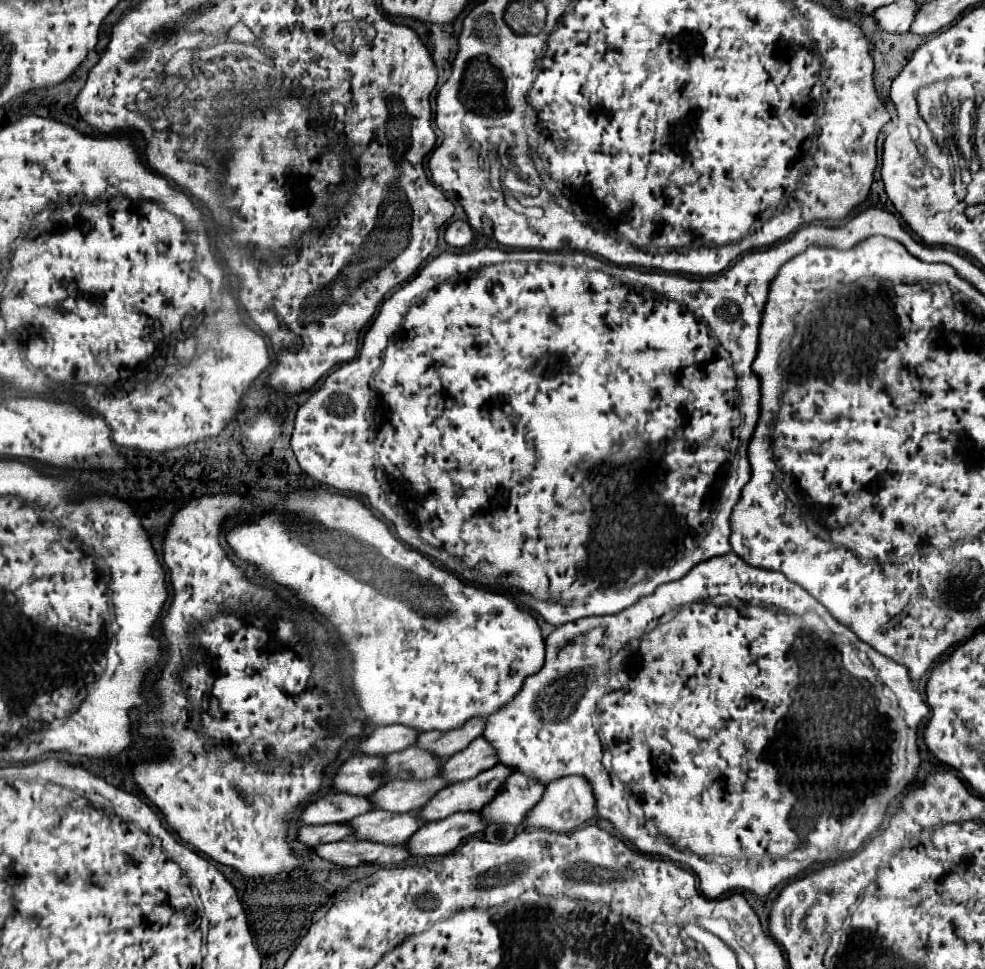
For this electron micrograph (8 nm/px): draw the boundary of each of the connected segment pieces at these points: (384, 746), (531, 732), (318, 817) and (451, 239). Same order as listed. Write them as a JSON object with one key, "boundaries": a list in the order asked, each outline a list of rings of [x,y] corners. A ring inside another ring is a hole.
{"boundaries":[[[[381,726],[377,728],[367,740],[361,742],[359,750],[363,754],[393,754],[393,752],[401,752],[409,746],[415,746],[417,738],[419,738],[419,730],[415,728],[407,728],[407,726]]],[[[733,552],[723,556],[723,558],[711,558],[707,562],[701,562],[687,576],[683,576],[679,582],[669,582],[669,584],[657,588],[655,594],[637,600],[631,608],[627,608],[627,610],[623,610],[619,614],[613,614],[613,616],[591,616],[591,618],[581,618],[577,622],[569,622],[569,624],[557,626],[549,634],[545,644],[547,644],[545,646],[547,648],[547,656],[545,656],[543,668],[537,674],[531,674],[523,682],[519,694],[511,702],[507,702],[503,708],[499,708],[495,714],[491,714],[487,718],[487,726],[485,726],[483,738],[487,738],[495,746],[495,752],[497,752],[501,764],[513,766],[517,772],[523,772],[527,776],[535,776],[537,780],[541,780],[545,784],[551,782],[551,780],[557,780],[561,776],[571,776],[571,774],[579,774],[579,776],[589,778],[589,782],[593,786],[593,792],[595,792],[595,798],[597,798],[597,812],[603,818],[607,818],[621,834],[631,838],[631,842],[635,846],[639,846],[641,852],[659,854],[659,856],[665,856],[665,858],[669,858],[673,862],[683,862],[689,868],[693,868],[697,872],[697,876],[699,876],[701,890],[703,890],[703,894],[707,898],[719,898],[721,894],[725,894],[729,890],[741,890],[741,888],[749,890],[749,892],[755,892],[759,896],[767,896],[777,884],[781,884],[783,880],[789,880],[789,878],[803,873],[812,864],[836,861],[841,859],[845,852],[846,854],[853,853],[853,850],[857,850],[857,848],[862,846],[861,844],[863,844],[863,840],[867,836],[871,836],[881,826],[889,800],[893,800],[897,794],[903,792],[903,788],[911,783],[913,784],[916,780],[915,770],[919,766],[919,752],[917,752],[917,744],[915,744],[915,734],[917,734],[917,726],[921,724],[921,720],[927,718],[929,706],[925,704],[921,694],[917,690],[913,690],[909,674],[907,674],[907,668],[897,664],[897,662],[893,662],[891,658],[879,654],[867,642],[863,642],[853,630],[849,630],[843,624],[839,624],[831,616],[831,612],[823,604],[819,604],[815,598],[811,598],[811,594],[807,594],[799,584],[787,580],[779,572],[749,566]],[[667,604],[685,605],[677,607],[676,612],[667,613]],[[811,632],[819,632],[819,642],[815,642],[815,650],[811,650]],[[585,636],[591,638],[591,642],[593,642],[589,646],[589,650],[587,650],[587,638]],[[633,640],[639,640],[639,648],[637,648],[637,652],[631,654],[629,652],[629,644]],[[591,656],[597,656],[597,658],[593,660],[595,664],[589,668],[587,666],[587,662],[589,662],[587,658],[591,658]],[[620,668],[623,670],[623,688],[621,688],[621,692],[617,692],[617,690],[611,692],[611,690],[607,690],[609,677],[613,671],[619,671]],[[793,690],[795,690],[797,698],[791,704],[791,692]],[[599,701],[601,701],[601,710],[603,710],[603,714],[601,714],[603,732],[605,732],[605,736],[615,736],[615,742],[612,742],[609,747],[606,745],[605,752],[603,742],[601,743],[600,741],[601,732],[597,732],[595,726],[593,726],[593,720],[599,719],[599,712],[596,709],[596,703]],[[789,708],[791,708],[791,720],[803,720],[803,722],[795,722],[795,724],[801,724],[799,728],[795,728],[795,724],[789,726],[791,738],[795,738],[795,742],[799,742],[799,750],[807,750],[809,748],[807,754],[819,754],[819,770],[817,770],[817,762],[815,762],[813,768],[811,768],[813,774],[811,774],[811,784],[809,786],[807,786],[807,766],[811,766],[809,764],[811,758],[787,758],[787,756],[781,758],[781,754],[793,754],[793,750],[787,748],[787,744],[781,744],[781,740],[775,746],[781,722],[787,718]]],[[[329,794],[305,806],[301,814],[303,824],[331,824],[331,822],[349,822],[355,816],[373,810],[373,804],[367,796],[351,794]]],[[[461,220],[451,222],[447,226],[447,230],[445,230],[445,242],[449,246],[465,248],[465,246],[471,244],[471,240],[473,240],[473,230],[471,230],[471,226],[467,222],[461,222]]]]}

